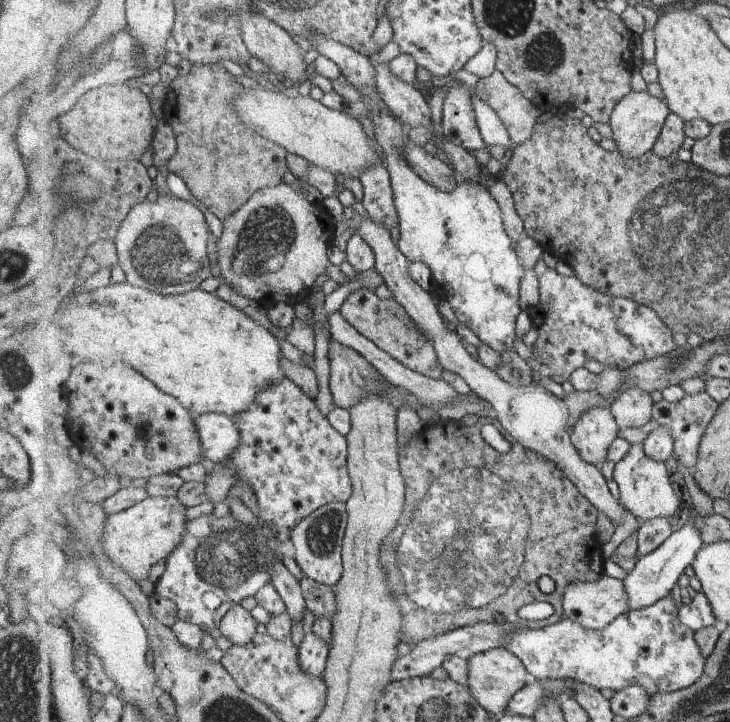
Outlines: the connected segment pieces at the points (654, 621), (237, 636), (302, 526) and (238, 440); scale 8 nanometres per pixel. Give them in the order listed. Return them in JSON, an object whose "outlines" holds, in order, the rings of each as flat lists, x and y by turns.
{"outlines":[[[668,595,652,606,621,614,610,626,602,630,587,629,572,619,566,619,539,630,524,627,512,631,506,636,507,642,501,647,508,649,525,664,532,679,573,679,601,692,617,692,632,685,640,685,653,695,673,693,698,682,705,673,707,660,696,642,696,633,681,622,679,610,679,602,675,602]],[[235,606,222,619,219,631,233,645,249,645,256,636,257,622,243,606]],[[337,502,315,510,314,514,307,516,293,530,291,541,296,551,296,562,305,576,314,579,318,584,329,587,333,587,341,581,344,574,342,549,348,525,346,504]],[[204,413,195,416,194,422,209,466,229,461,242,444,242,432,235,418,227,414]]]}

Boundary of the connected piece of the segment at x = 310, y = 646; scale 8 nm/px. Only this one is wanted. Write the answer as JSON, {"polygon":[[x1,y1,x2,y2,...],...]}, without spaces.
{"polygon":[[312,631,305,632,300,648,299,665,302,672,313,677,323,677,330,656,329,646]]}

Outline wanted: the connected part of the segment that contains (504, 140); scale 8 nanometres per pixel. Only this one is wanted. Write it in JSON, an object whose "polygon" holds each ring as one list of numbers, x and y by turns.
{"polygon":[[474,90,473,108,475,108,475,120,481,132,481,138,485,142,485,146,489,147,514,147,509,132,498,116,498,113,487,103,478,98,476,90]]}

